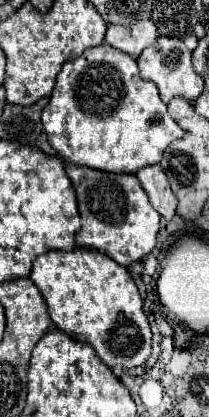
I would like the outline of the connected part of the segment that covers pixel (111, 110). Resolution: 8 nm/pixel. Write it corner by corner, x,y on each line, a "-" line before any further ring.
100,44
64,62
56,78
42,124
50,146
76,166
134,174
138,168
162,160
166,146
182,136
182,128
168,114
158,88
138,74
136,60
122,50

